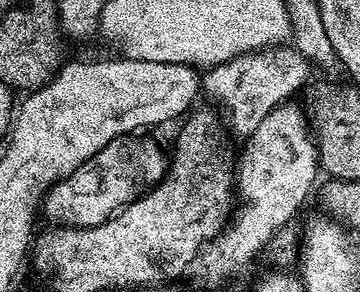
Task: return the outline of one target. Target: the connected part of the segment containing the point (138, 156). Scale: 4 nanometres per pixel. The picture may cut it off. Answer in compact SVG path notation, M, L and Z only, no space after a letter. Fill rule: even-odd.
M141 141L138 145L131 146L129 153L118 145L112 143L106 146L45 194L43 213L53 220L50 222L79 229L95 227L134 200L133 180L136 177L141 181L149 181L148 183L157 183L164 178L167 172L165 157L155 142Z

